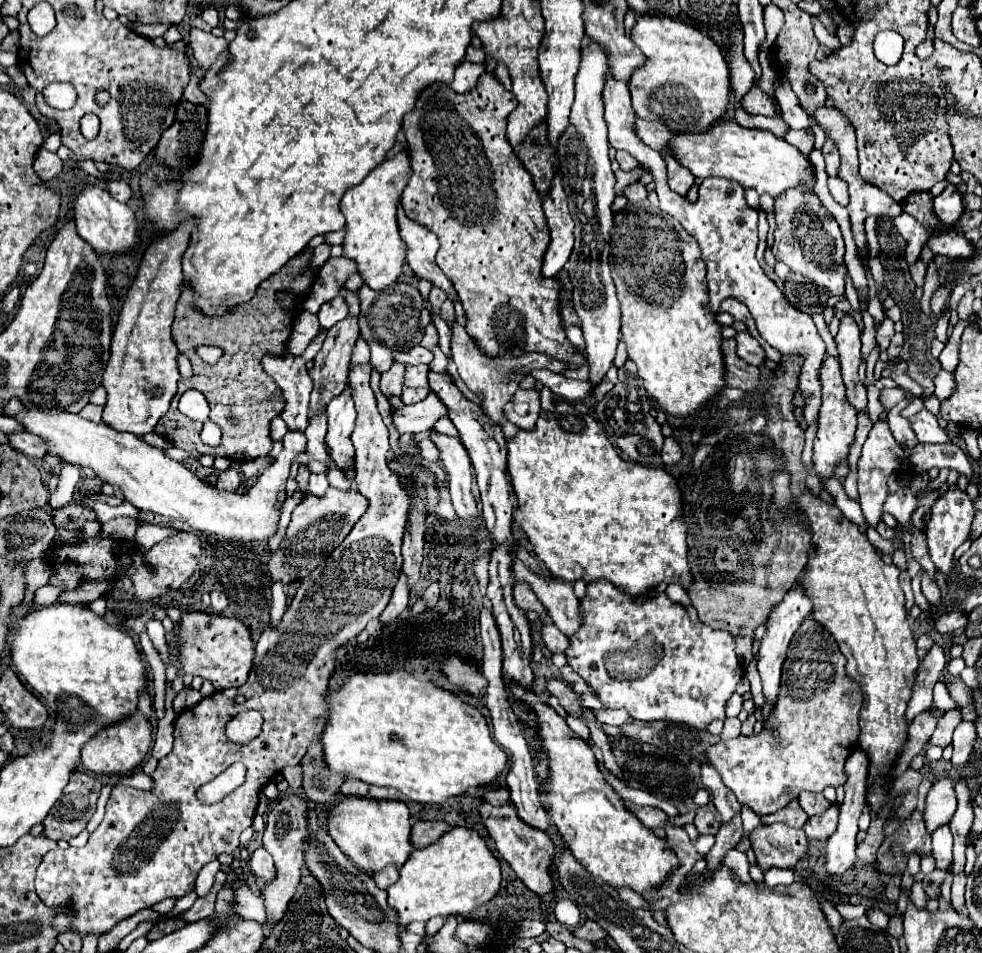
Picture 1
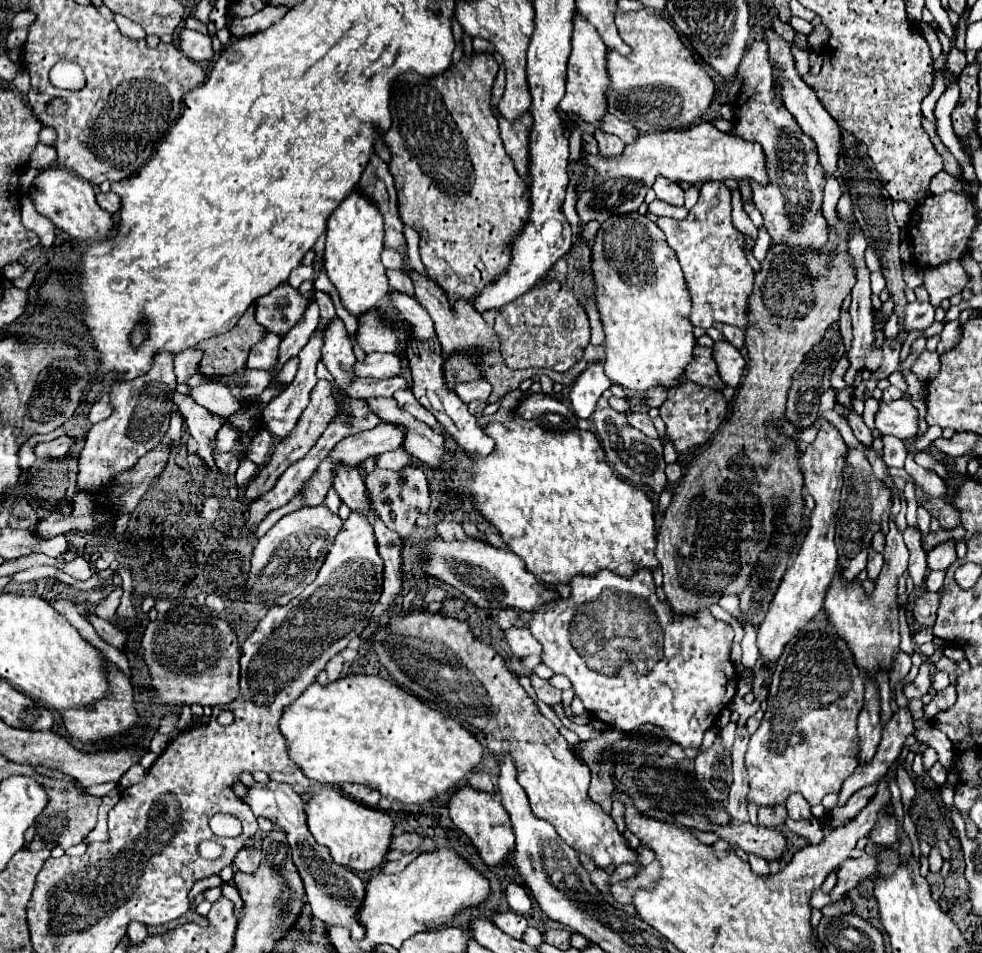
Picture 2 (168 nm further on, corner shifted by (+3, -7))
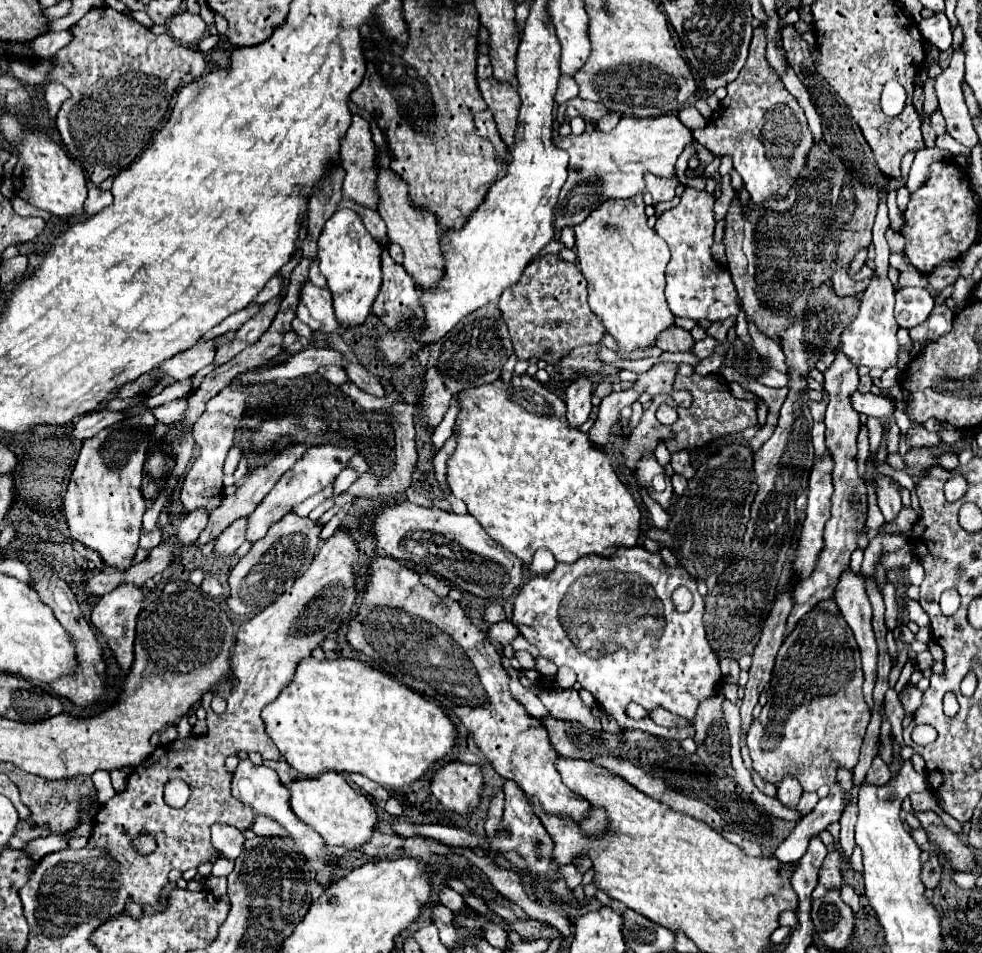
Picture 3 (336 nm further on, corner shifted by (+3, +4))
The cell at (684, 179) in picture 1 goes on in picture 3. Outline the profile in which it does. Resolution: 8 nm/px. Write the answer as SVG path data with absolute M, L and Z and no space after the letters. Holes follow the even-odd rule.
M645 174L645 184L647 184L647 190L653 196L653 202L673 200L675 198L675 188L679 186L679 182L675 182L675 180L659 178L659 176L653 176L653 174Z

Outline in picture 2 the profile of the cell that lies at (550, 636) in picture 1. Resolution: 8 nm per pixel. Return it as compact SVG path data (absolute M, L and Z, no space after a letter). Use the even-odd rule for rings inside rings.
M527 627L507 629L505 641L507 641L509 649L513 651L513 655L517 655L517 657L525 657L525 655L533 655L533 653L541 655L541 645L539 645L539 641L535 641L535 637L531 637L531 631Z

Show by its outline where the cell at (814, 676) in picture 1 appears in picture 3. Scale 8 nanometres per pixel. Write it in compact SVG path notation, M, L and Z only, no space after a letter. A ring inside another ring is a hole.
M833 598L819 602L797 622L795 630L787 634L785 642L779 648L773 678L767 690L767 704L763 706L759 718L753 720L747 734L747 748L755 772L771 784L779 784L783 778L793 776L801 782L805 792L815 792L823 784L833 786L839 766L853 768L857 764L865 728L871 718L869 706L863 702L861 686L861 656L851 628L847 626L847 622L843 622L839 606Z

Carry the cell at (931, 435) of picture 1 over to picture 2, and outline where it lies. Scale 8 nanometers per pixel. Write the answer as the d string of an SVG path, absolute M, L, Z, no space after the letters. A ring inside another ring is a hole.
M897 399L891 403L879 401L879 411L875 413L875 427L883 435L893 435L899 439L913 439L917 435L917 411L909 399Z

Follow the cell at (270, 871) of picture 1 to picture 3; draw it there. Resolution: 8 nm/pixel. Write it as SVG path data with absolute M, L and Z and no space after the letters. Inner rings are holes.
M215 824L211 828L211 842L213 846L229 860L235 860L243 852L245 836L241 830L227 826L227 824Z

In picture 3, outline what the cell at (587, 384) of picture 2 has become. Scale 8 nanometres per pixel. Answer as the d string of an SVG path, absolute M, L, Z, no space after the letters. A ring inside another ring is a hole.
M585 374L577 376L569 384L569 388L565 392L567 420L569 420L571 426L577 426L579 428L589 418L591 408L593 408L591 398L593 398L593 384L591 384L591 380Z

